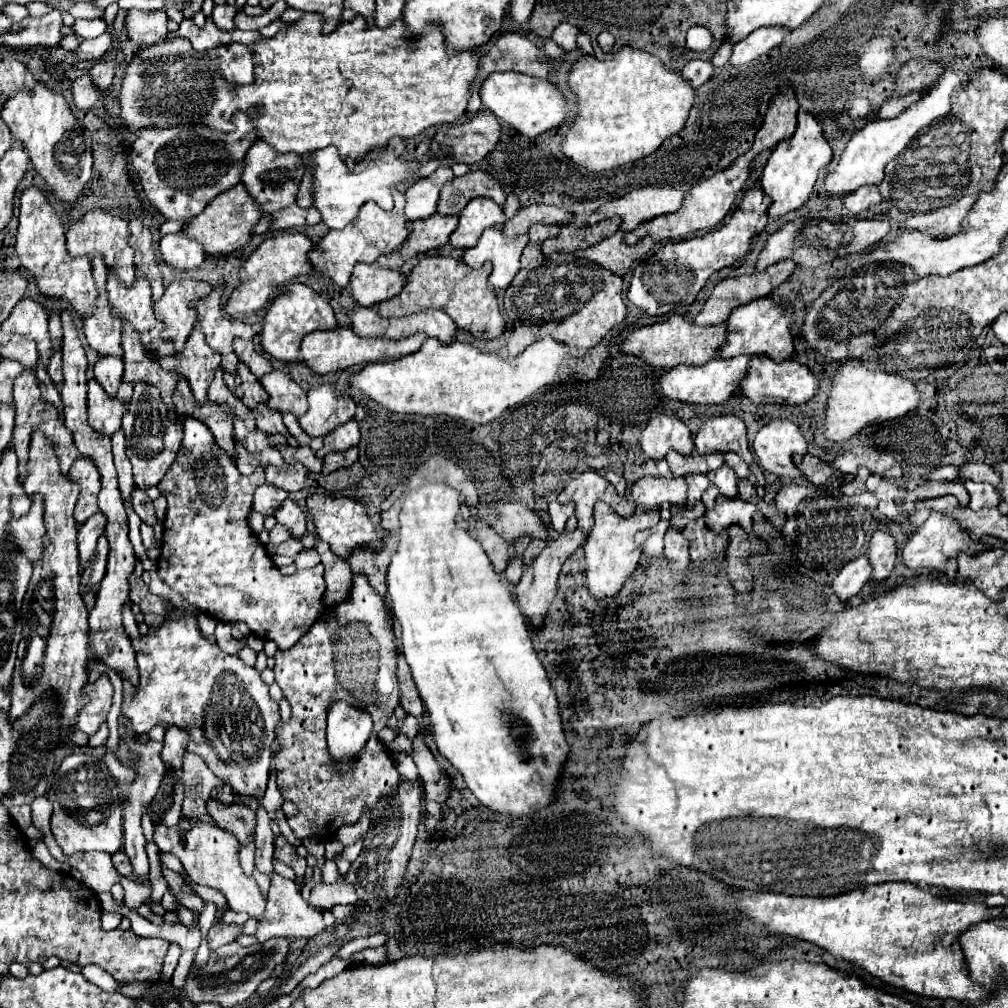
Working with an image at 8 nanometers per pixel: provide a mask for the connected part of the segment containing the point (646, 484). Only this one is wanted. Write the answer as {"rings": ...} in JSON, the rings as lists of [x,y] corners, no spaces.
{"rings":[[[642,477],[632,487],[632,497],[638,505],[652,509],[662,503],[684,507],[686,499],[686,481],[680,479],[664,479],[664,477]]]}

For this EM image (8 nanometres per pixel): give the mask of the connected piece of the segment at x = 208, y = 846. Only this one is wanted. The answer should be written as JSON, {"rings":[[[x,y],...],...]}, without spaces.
{"rings":[[[194,823],[188,833],[182,831],[178,825],[172,829],[168,829],[166,825],[156,825],[154,843],[160,847],[160,851],[176,855],[182,861],[184,871],[192,877],[194,883],[222,889],[232,911],[248,913],[250,917],[260,919],[266,907],[266,899],[262,897],[256,881],[244,875],[238,863],[240,843],[232,833],[220,829],[218,825],[208,825],[208,823]]]}

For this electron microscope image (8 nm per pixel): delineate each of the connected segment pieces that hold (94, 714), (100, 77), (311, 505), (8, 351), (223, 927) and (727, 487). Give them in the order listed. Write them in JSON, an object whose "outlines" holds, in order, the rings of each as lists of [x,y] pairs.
{"outlines":[[[[100,675],[96,683],[86,685],[86,693],[90,695],[90,703],[80,711],[76,729],[84,731],[86,735],[94,735],[98,727],[106,721],[106,715],[112,705],[112,685],[106,675]]],[[[112,61],[94,63],[94,67],[90,69],[90,79],[100,93],[106,93],[110,89],[112,79],[114,79],[114,69],[116,69],[116,63]]],[[[310,495],[306,501],[308,513],[314,521],[316,527],[316,535],[322,541],[330,543],[330,549],[340,555],[340,557],[348,557],[354,549],[358,547],[368,547],[372,551],[380,551],[382,541],[378,539],[376,527],[370,523],[364,507],[348,497],[324,497],[324,495]]],[[[12,339],[4,349],[2,353],[10,359],[16,359],[16,361],[22,361],[26,367],[34,369],[36,363],[38,363],[38,355],[36,355],[36,345],[32,341],[26,341],[26,339]]],[[[216,923],[216,925],[212,925],[212,929],[208,931],[206,941],[208,941],[208,947],[210,947],[210,949],[216,949],[216,947],[222,947],[222,945],[234,943],[238,935],[242,935],[242,925]]],[[[724,465],[720,471],[710,471],[708,479],[720,489],[720,495],[726,495],[730,499],[738,495],[738,477],[728,465]]]]}

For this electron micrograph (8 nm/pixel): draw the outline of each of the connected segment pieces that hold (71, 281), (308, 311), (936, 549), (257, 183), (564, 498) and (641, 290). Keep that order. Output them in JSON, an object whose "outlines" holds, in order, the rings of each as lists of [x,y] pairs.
{"outlines":[[[[36,187],[26,189],[24,195],[20,197],[20,225],[16,235],[16,255],[20,259],[20,265],[36,279],[36,287],[44,297],[66,299],[80,317],[92,315],[92,307],[98,291],[94,287],[90,261],[72,259],[68,255],[64,225],[60,223],[52,205]]],[[[292,283],[286,293],[274,297],[264,323],[262,323],[262,335],[260,335],[260,345],[262,349],[272,355],[278,361],[298,361],[298,351],[300,351],[300,341],[306,333],[312,333],[316,329],[336,329],[336,317],[332,307],[308,285],[304,283]]],[[[932,511],[930,513],[930,517],[924,521],[924,525],[912,535],[912,539],[906,543],[906,547],[904,547],[904,551],[902,551],[902,563],[908,567],[908,569],[920,569],[920,567],[928,567],[928,569],[934,569],[934,571],[938,571],[938,573],[944,573],[944,575],[948,575],[950,579],[954,579],[954,561],[958,559],[958,555],[960,553],[968,553],[968,555],[978,555],[978,553],[982,553],[984,549],[988,549],[988,547],[984,547],[984,545],[974,545],[974,541],[972,539],[968,539],[968,535],[964,535],[964,531],[960,531],[960,527],[956,527],[956,523],[952,523],[952,519],[948,519],[946,515],[942,513],[938,513],[936,511]]],[[[264,141],[252,143],[244,157],[244,173],[242,183],[248,187],[248,195],[258,203],[262,213],[276,213],[284,207],[290,207],[296,201],[296,191],[300,179],[304,177],[304,161],[296,153],[278,153],[268,147]]],[[[586,471],[572,479],[557,497],[561,504],[572,501],[576,505],[576,519],[584,535],[588,535],[592,529],[592,507],[598,499],[608,503],[620,517],[632,515],[632,505],[626,499],[620,499],[620,495],[616,495],[616,489],[596,471]]],[[[756,183],[754,187],[746,187],[742,201],[734,209],[726,225],[720,225],[718,229],[692,239],[666,243],[654,255],[640,261],[632,273],[628,299],[648,315],[666,315],[678,305],[690,305],[714,271],[734,265],[748,253],[752,237],[762,233],[766,227],[770,203],[772,201],[762,191],[760,183]]]]}

